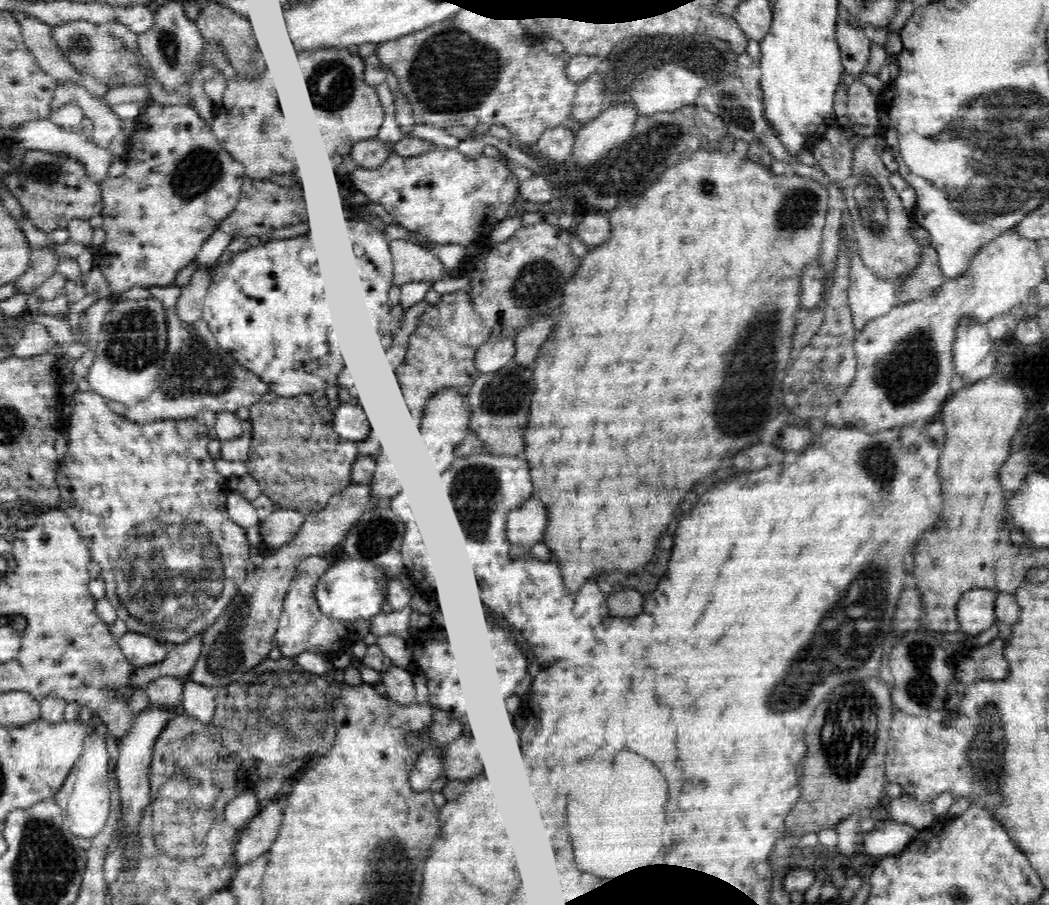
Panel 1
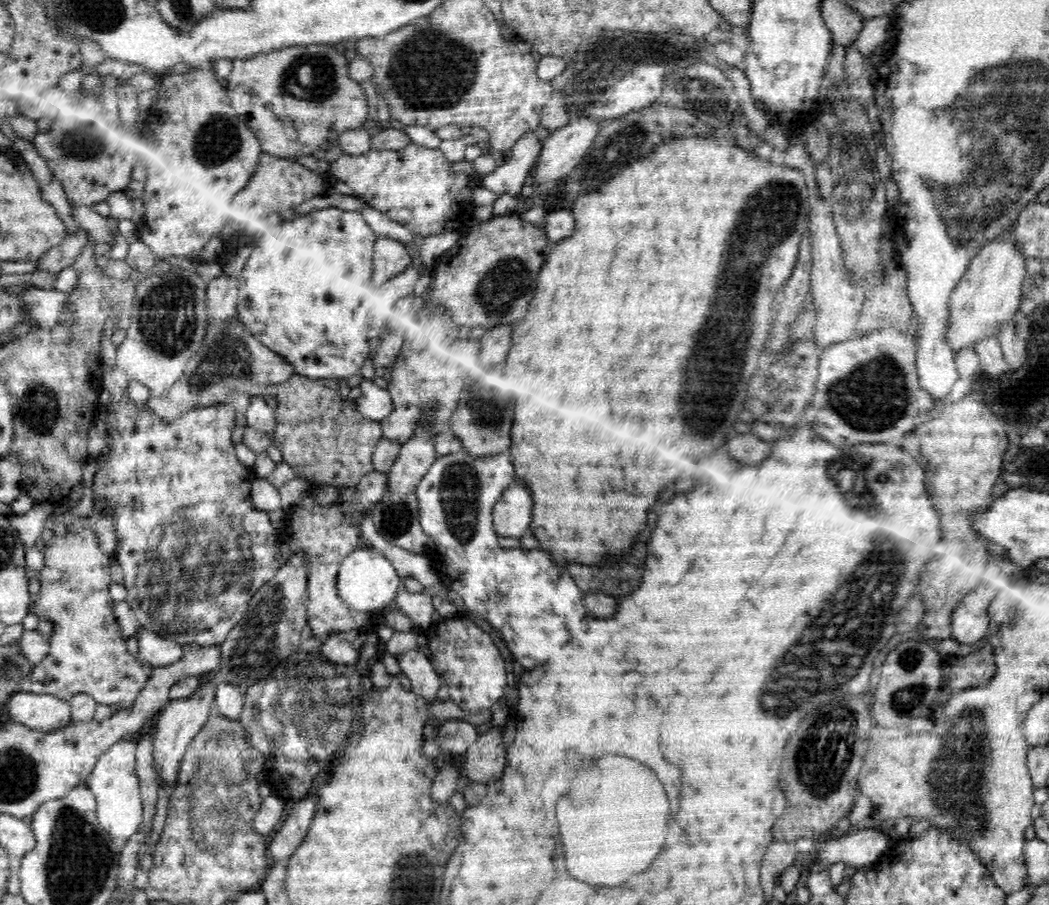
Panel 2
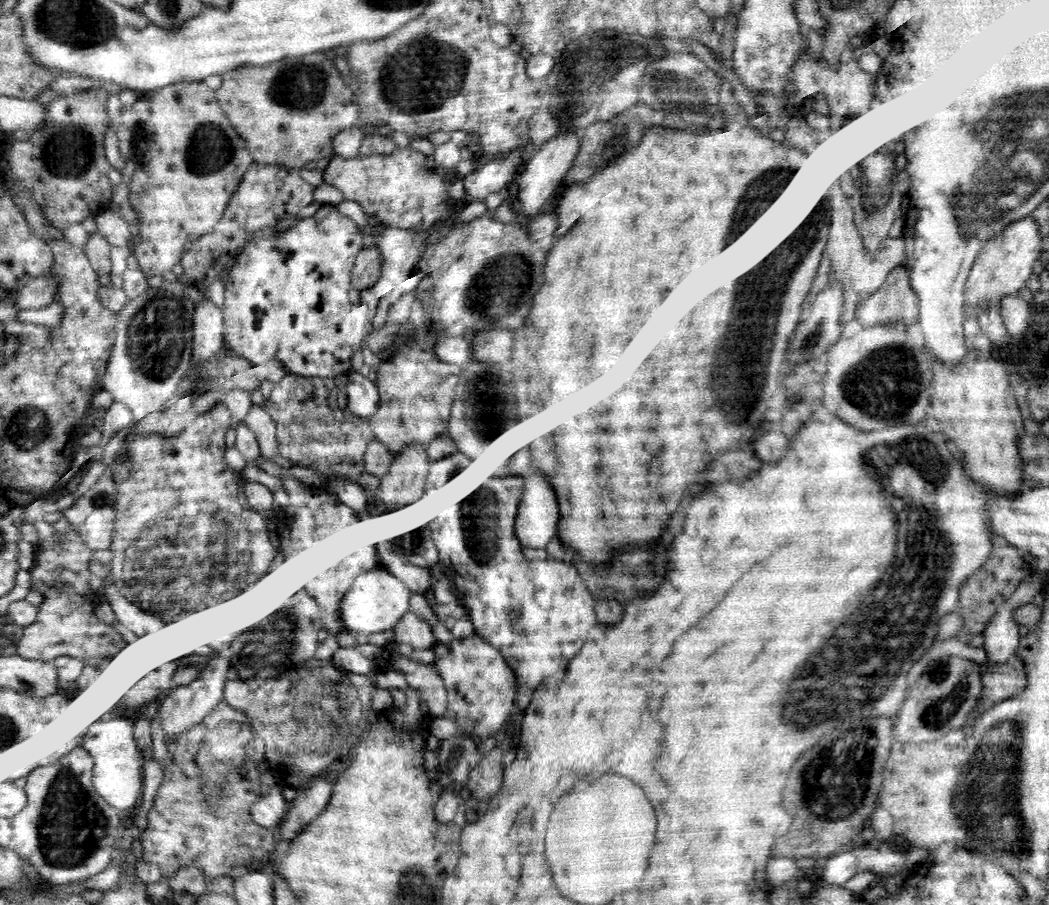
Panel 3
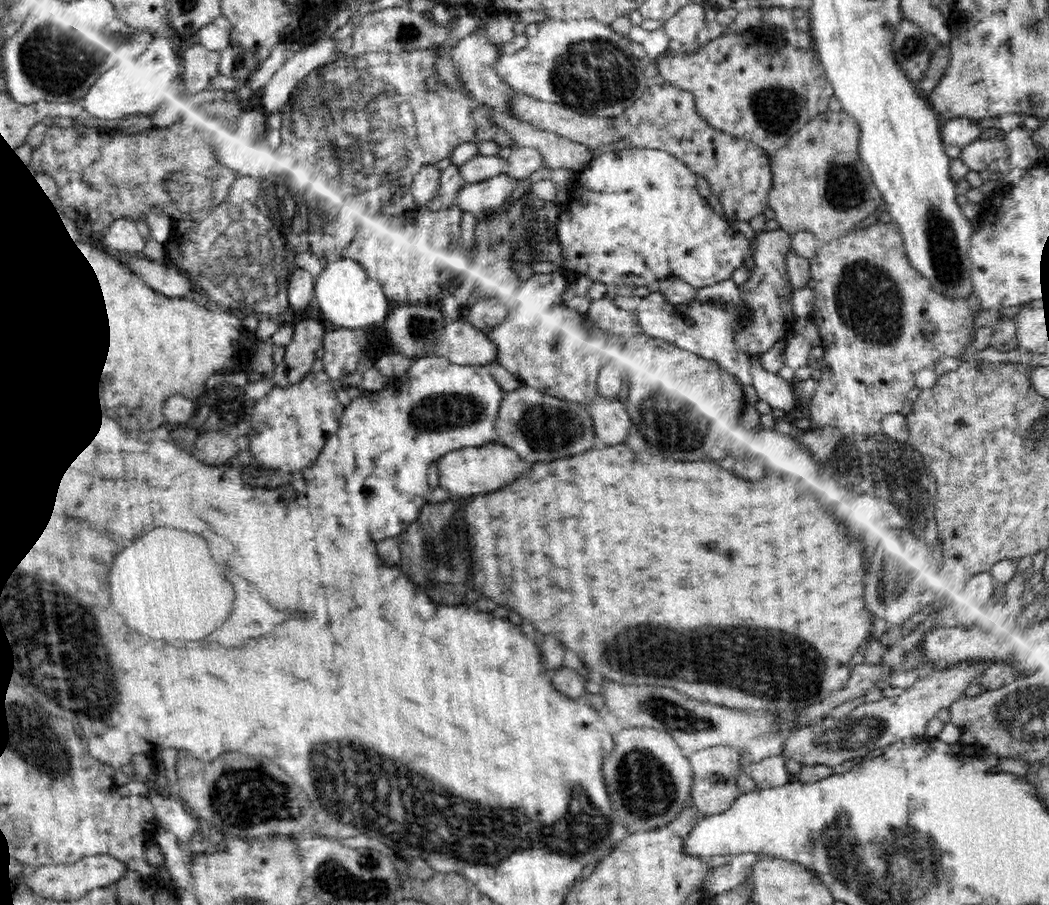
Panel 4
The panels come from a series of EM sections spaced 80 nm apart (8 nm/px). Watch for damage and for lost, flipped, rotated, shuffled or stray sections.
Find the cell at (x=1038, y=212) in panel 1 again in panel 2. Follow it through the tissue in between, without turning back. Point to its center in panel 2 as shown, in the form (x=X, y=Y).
(x=1038, y=230)

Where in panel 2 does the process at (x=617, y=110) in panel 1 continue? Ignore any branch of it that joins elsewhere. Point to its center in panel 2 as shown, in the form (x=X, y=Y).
(x=562, y=151)

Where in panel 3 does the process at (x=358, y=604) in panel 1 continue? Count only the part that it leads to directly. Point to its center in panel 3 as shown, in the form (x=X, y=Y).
(x=377, y=601)

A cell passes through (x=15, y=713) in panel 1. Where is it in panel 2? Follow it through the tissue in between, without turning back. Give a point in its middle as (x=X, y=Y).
(x=45, y=712)

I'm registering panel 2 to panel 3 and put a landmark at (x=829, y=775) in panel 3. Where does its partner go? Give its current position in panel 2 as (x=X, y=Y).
(x=814, y=763)

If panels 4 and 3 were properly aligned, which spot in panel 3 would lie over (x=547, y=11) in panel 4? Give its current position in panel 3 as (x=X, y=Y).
(x=91, y=377)

